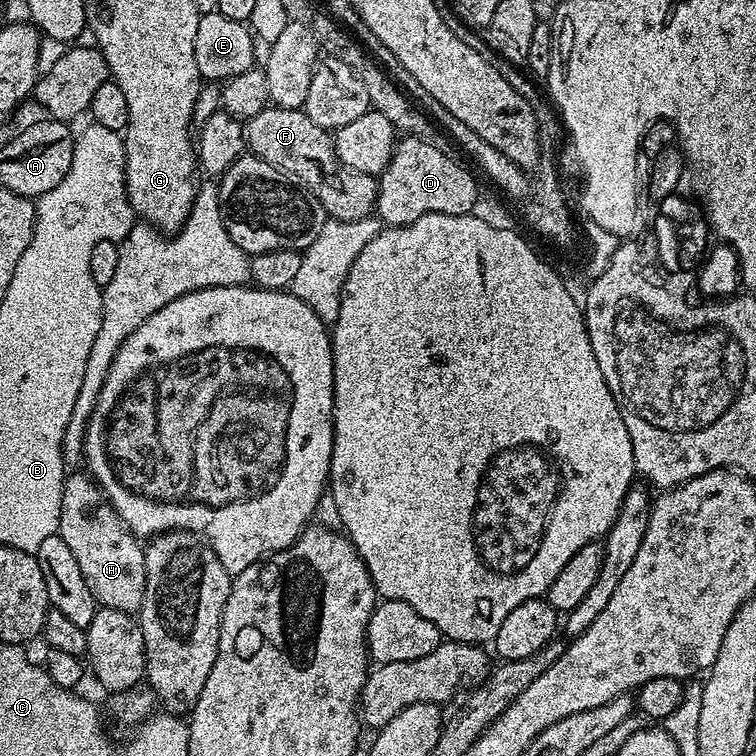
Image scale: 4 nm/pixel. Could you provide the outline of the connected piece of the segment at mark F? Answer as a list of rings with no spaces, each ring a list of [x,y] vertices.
[[[263,108],[254,118],[246,122],[246,148],[251,155],[262,158],[262,162],[270,162],[270,166],[279,168],[295,178],[311,195],[315,203],[328,211],[333,220],[366,220],[375,211],[379,181],[370,174],[362,174],[350,166],[346,166],[338,158],[336,145],[329,129],[318,126],[308,117],[308,113],[299,108]]]

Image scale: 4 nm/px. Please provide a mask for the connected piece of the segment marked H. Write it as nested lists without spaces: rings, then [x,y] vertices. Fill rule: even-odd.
[[[81,470],[73,476],[71,473],[64,481],[58,534],[74,553],[82,578],[86,578],[86,586],[90,586],[90,594],[94,594],[99,607],[139,613],[142,598],[146,598],[145,545],[118,518],[87,471]]]

